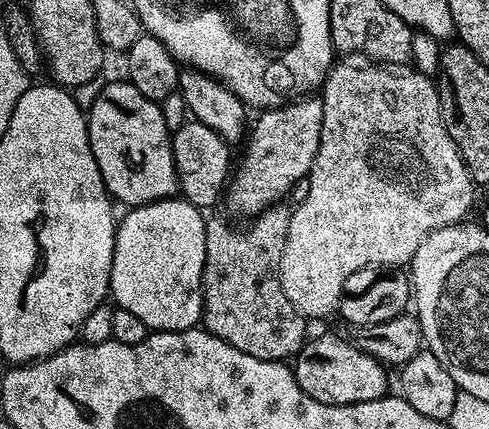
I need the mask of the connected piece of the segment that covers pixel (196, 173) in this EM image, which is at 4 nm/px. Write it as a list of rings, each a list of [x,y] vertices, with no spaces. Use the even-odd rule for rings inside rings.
[[[187,119],[171,134],[173,163],[179,180],[178,192],[184,201],[207,211],[210,205],[220,204],[233,169],[232,146],[212,128],[194,119]]]

